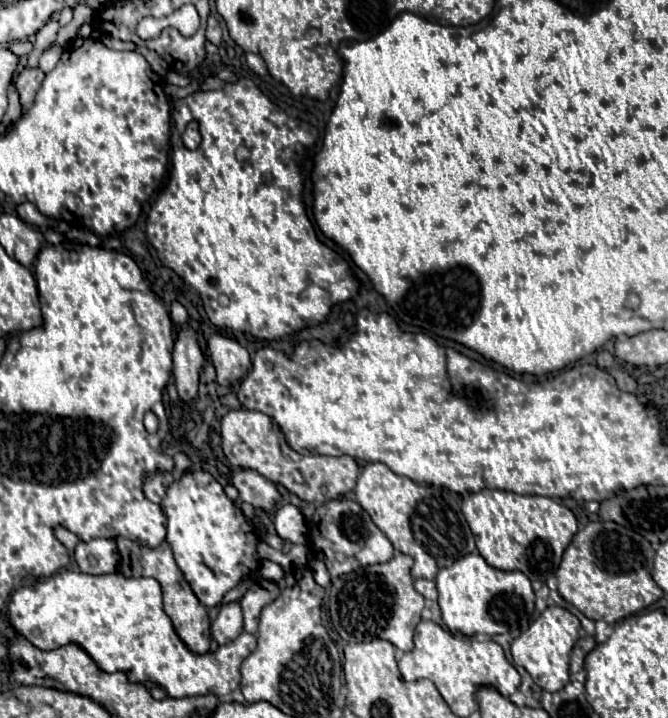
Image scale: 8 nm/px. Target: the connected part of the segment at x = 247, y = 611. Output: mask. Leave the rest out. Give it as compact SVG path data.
M261 579L251 585L251 589L243 595L241 607L243 607L243 619L245 619L245 631L255 633L259 625L259 615L265 605L275 601L279 595L279 585L275 581Z

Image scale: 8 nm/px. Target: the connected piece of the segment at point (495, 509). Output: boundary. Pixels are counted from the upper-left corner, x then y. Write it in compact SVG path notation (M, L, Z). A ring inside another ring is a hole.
M481 489L463 499L463 515L473 531L475 543L483 559L503 571L521 571L531 581L547 583L555 577L561 563L561 553L571 543L577 531L575 515L549 497L517 495L511 491ZM519 531L533 531L533 535L511 535ZM507 533L507 535L503 535Z

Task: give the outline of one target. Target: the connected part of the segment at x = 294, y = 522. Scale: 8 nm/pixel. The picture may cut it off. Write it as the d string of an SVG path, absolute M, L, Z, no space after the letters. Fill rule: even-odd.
M283 503L277 511L275 511L275 529L279 533L279 537L291 541L291 543L307 543L305 533L305 519L301 515L301 511L297 507L293 507L291 503Z

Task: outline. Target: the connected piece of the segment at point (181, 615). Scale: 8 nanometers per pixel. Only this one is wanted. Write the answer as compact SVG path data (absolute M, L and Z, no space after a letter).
M127 537L117 539L117 547L121 553L121 571L133 577L153 577L161 583L163 587L163 603L165 603L165 613L171 617L177 635L185 641L185 645L195 651L195 653L205 653L209 651L209 617L207 617L207 607L199 603L195 593L191 591L189 583L185 581L181 569L175 565L171 545L163 541L155 549L147 549L145 545L139 545L139 541L131 541Z

